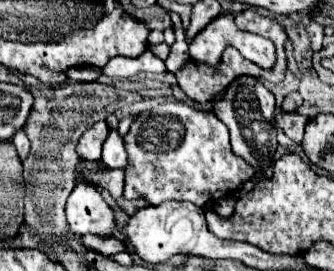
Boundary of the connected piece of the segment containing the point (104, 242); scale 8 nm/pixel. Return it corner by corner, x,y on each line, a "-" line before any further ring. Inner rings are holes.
83,235
81,243
89,249
99,251
101,255
115,255
115,253
123,251
123,245
119,245
119,239
101,239
95,235

